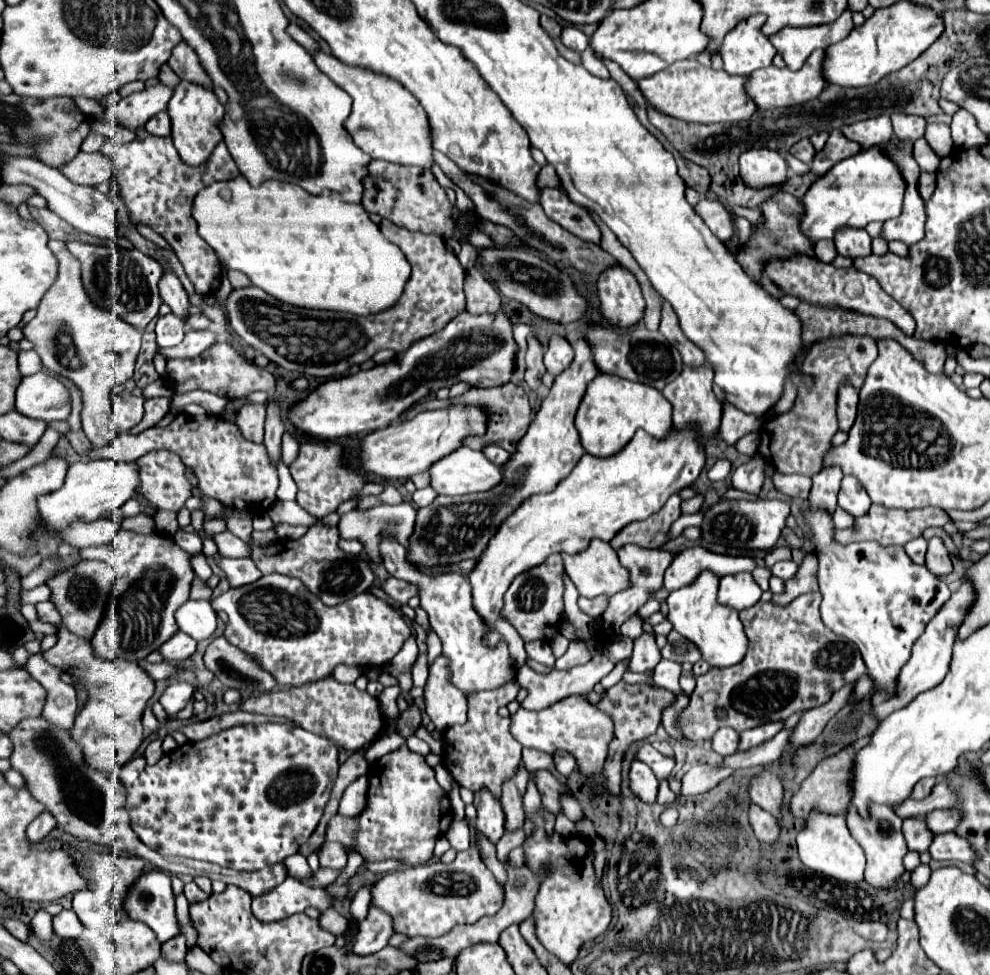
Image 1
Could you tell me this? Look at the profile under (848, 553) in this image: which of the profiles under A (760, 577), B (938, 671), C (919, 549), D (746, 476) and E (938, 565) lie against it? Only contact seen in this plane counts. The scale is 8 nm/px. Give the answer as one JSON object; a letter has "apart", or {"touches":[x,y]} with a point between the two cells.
{"A":"apart","B":{"touches":[914,644]},"C":{"touches":[911,558]},"D":"apart","E":{"touches":[932,572]}}

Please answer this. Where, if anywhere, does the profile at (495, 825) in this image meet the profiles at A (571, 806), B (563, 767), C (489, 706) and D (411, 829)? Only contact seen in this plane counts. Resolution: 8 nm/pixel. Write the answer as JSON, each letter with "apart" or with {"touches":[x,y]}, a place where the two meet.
{"A":"apart","B":"apart","C":{"touches":[489,790]},"D":"apart"}

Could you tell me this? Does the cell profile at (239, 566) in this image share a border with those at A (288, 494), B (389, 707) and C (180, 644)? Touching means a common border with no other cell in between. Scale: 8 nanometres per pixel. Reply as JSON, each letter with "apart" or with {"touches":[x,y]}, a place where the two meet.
{"A":"apart","B":"apart","C":"apart"}

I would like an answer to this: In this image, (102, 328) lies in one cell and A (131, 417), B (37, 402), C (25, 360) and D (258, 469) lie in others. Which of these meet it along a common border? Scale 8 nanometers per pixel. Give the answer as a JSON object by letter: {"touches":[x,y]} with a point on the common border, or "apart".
{"A":{"touches":[112,408]},"B":{"touches":[49,372]},"C":{"touches":[39,358]},"D":{"touches":[105,445]}}

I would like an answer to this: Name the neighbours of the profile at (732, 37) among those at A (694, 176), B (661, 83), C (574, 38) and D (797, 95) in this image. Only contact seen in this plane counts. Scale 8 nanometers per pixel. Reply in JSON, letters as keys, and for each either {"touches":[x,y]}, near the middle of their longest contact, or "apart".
{"A":"apart","B":{"touches":[734,74]},"C":"apart","D":{"touches":[759,68]}}

